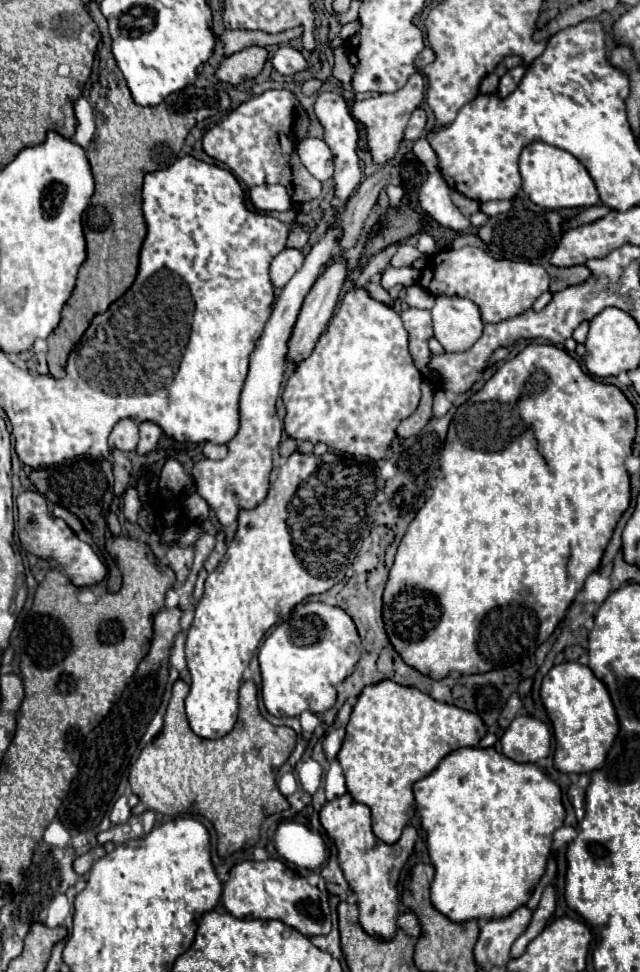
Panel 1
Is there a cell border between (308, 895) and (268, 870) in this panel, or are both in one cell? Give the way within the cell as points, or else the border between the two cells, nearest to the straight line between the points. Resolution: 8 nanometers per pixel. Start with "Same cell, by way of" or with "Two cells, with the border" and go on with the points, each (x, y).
Same cell, by way of (289, 895), (287, 882)

